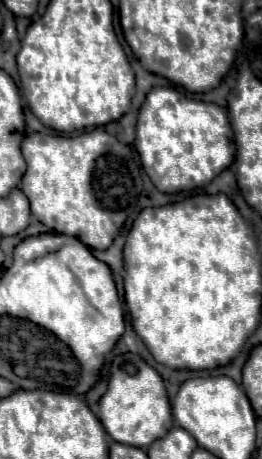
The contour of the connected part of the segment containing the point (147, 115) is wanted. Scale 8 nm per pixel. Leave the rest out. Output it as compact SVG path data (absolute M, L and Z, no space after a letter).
M152 88L138 114L134 142L144 172L160 192L182 192L210 184L236 154L228 114L218 104L190 100L174 88Z

